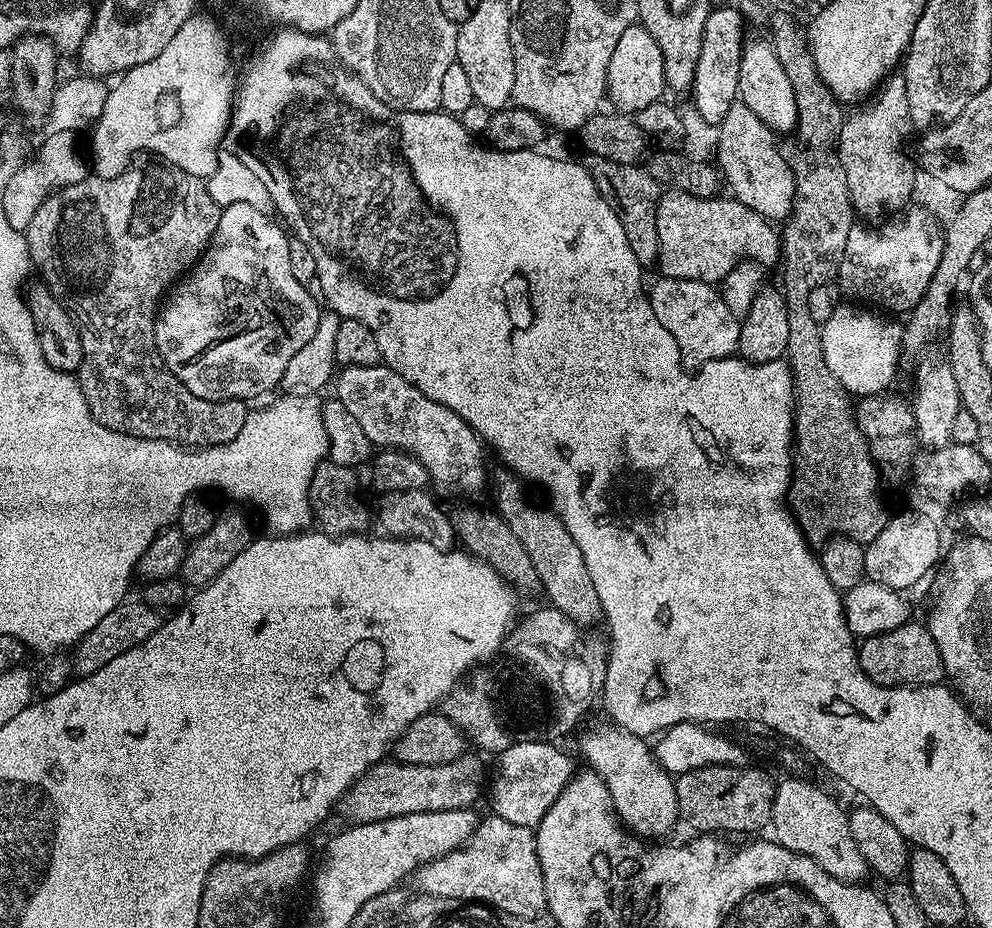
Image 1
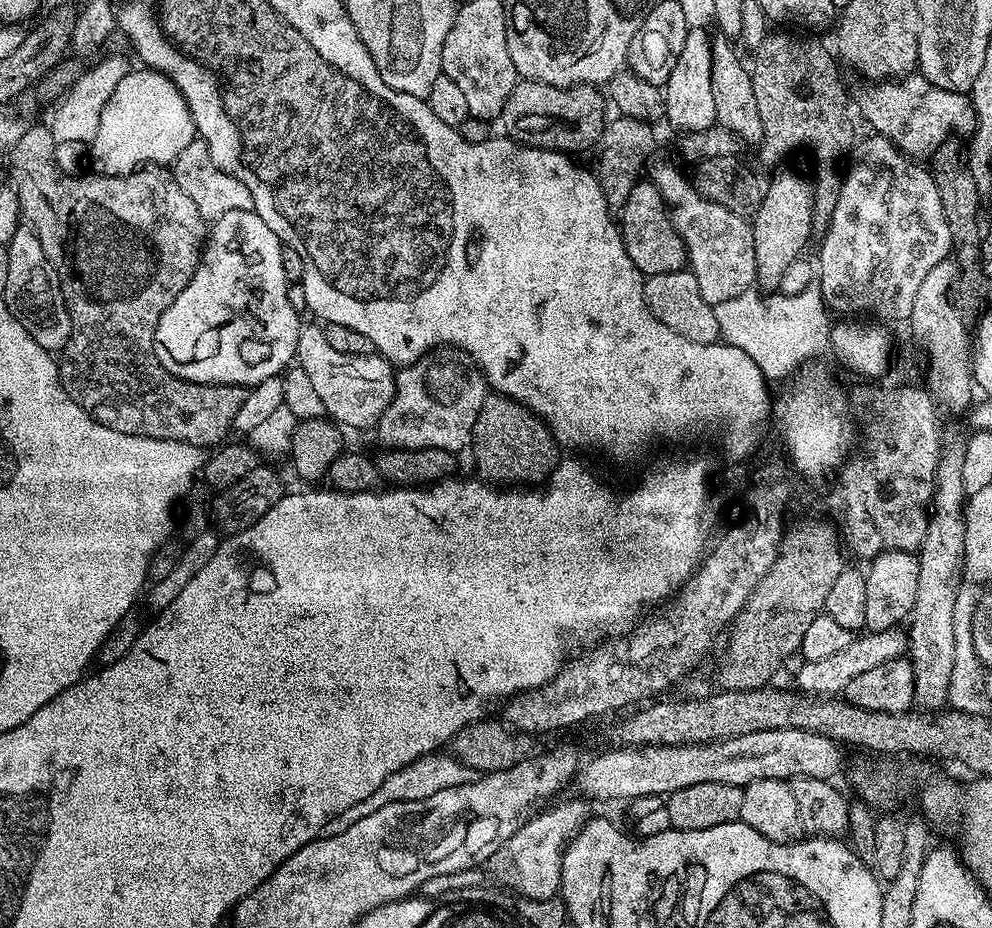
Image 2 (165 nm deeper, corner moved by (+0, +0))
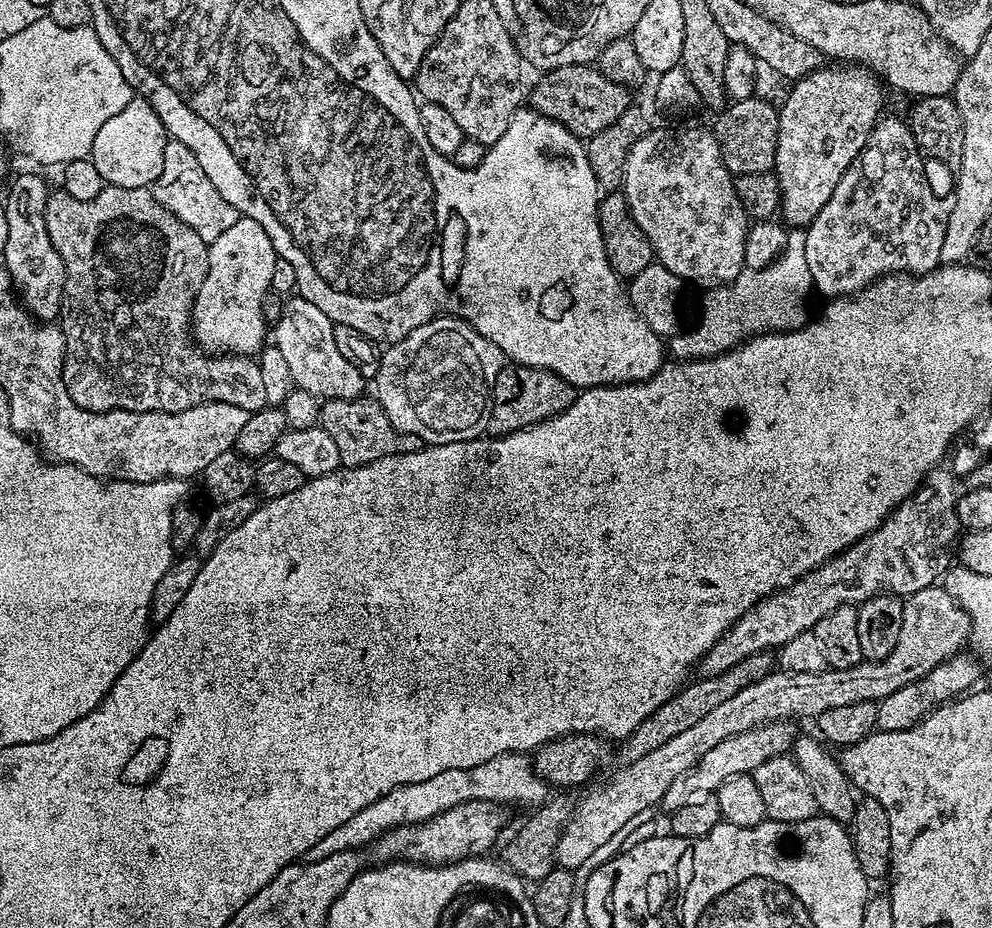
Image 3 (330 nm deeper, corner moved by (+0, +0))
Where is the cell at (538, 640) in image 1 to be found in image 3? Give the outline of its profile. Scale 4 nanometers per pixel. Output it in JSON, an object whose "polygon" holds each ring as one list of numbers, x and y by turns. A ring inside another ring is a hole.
{"polygon":[[933,468,923,484,884,519,878,530,826,561,824,567,807,572,789,588,770,593,746,610,700,659,699,675,717,676,756,652,779,650,790,638,813,631,830,610,838,610,843,604,860,606,881,594,907,598,918,590,933,587,953,563,953,548,962,532,958,507,961,493,956,492,958,477,951,470,942,469]]}

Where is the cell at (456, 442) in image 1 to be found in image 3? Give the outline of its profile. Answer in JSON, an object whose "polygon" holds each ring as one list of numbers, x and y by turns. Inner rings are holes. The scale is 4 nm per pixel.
{"polygon":[[296,294,283,301,284,309,281,318,274,324,276,340,274,346,282,350,287,365,290,366,293,385,310,394,319,397,321,401,346,398,352,400,356,396,365,395,366,377,346,358,342,358,338,346,334,346,333,322,314,306,314,302,305,300,303,296],[293,299,293,300,292,300]]}

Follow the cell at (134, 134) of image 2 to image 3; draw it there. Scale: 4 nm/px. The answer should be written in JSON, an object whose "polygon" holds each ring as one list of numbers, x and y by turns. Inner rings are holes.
{"polygon":[[134,98,114,118,107,120,94,134,91,159,105,185,114,188,147,188,162,174,162,154,168,145,169,134,162,126,162,118,150,102]]}

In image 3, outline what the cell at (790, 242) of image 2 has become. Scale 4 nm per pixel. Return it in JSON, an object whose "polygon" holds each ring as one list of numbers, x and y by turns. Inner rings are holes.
{"polygon":[[821,66,791,85,784,105,779,105,777,152,774,171,780,187,780,211,785,225,807,229,812,219,830,202,834,186,866,146,884,104,885,85,881,77,864,66]]}

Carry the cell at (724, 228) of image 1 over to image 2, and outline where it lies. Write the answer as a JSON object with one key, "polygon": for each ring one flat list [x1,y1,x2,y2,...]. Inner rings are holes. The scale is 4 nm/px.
{"polygon":[[641,178,634,190,630,190,630,198,626,198,624,205,618,209,618,227,626,254,630,254,630,262,638,266,644,277,685,271,688,251,668,217,662,194,652,185,651,180]]}

